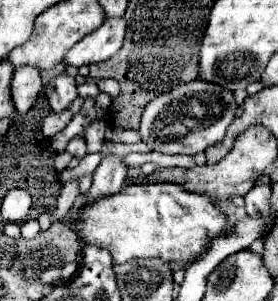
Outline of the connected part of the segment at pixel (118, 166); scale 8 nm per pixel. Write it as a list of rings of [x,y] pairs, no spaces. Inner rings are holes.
[[[103,157],[99,167],[93,173],[93,185],[87,193],[87,201],[95,201],[99,197],[115,195],[123,189],[127,179],[127,165],[119,157]]]

